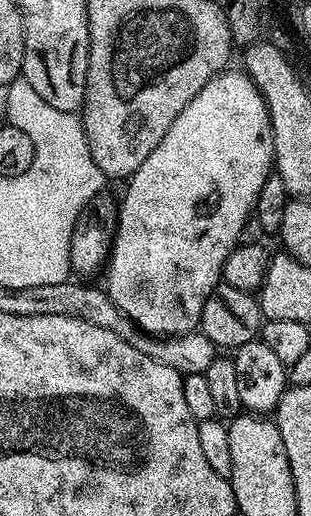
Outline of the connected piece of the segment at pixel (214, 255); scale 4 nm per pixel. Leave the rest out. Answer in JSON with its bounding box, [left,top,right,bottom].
[103,69,275,336]

